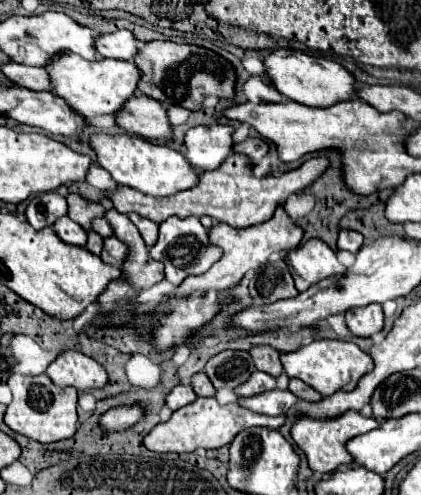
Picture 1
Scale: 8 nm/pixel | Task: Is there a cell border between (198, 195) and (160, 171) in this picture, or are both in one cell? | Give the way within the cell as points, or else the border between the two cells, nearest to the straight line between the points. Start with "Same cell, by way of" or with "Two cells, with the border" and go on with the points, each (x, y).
Two cells, with the border (119, 185), (129, 186), (129, 188), (134, 188), (149, 196), (169, 197), (193, 187), (198, 182), (198, 171)

